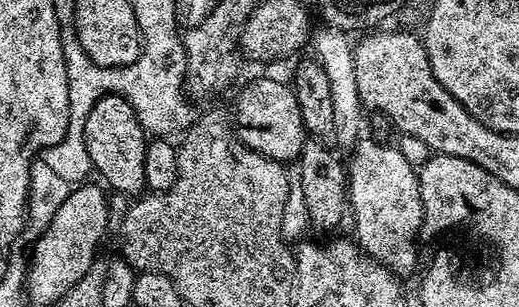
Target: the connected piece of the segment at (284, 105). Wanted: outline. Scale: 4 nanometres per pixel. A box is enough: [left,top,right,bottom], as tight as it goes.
[233,80,305,162]

